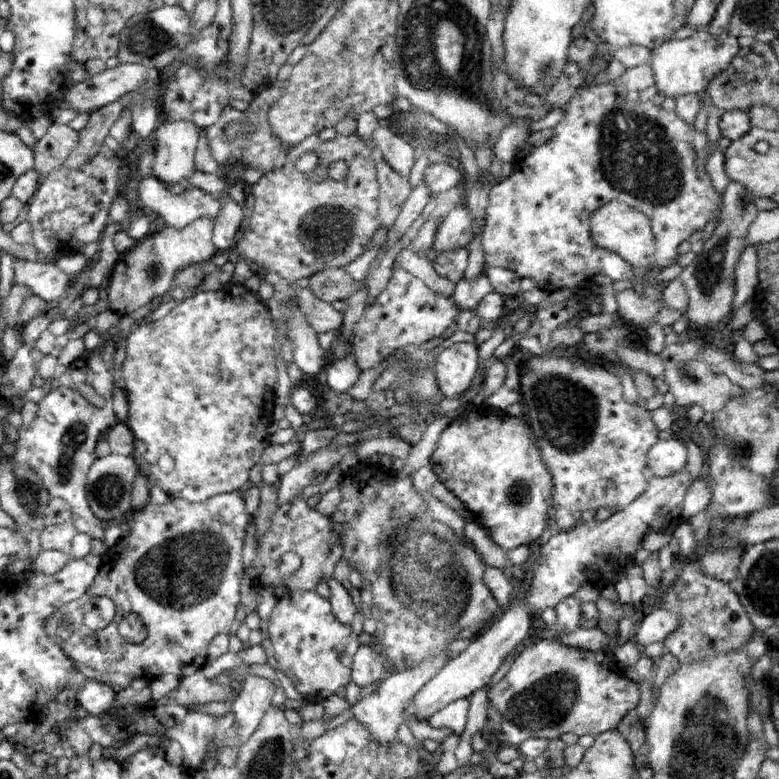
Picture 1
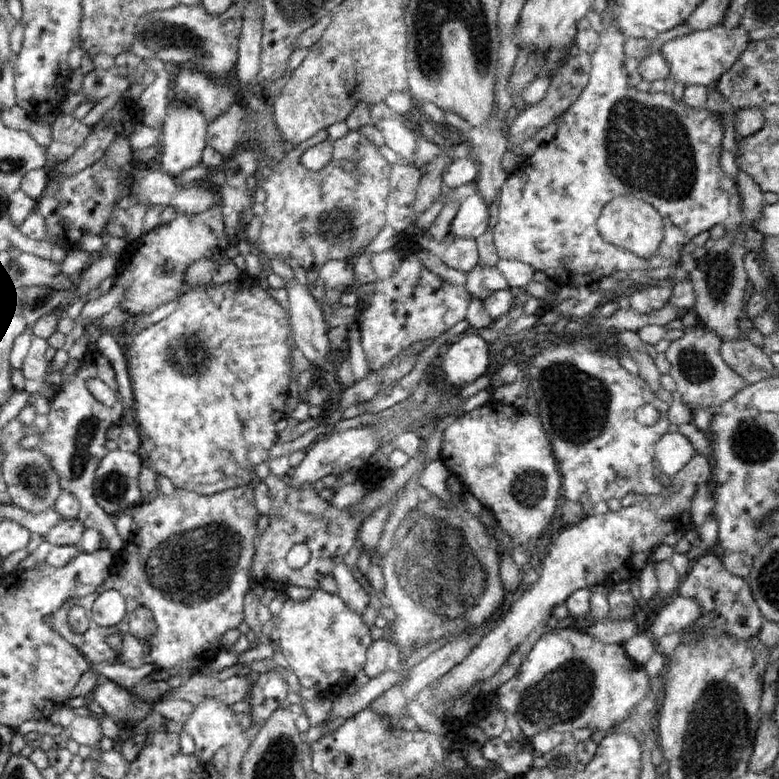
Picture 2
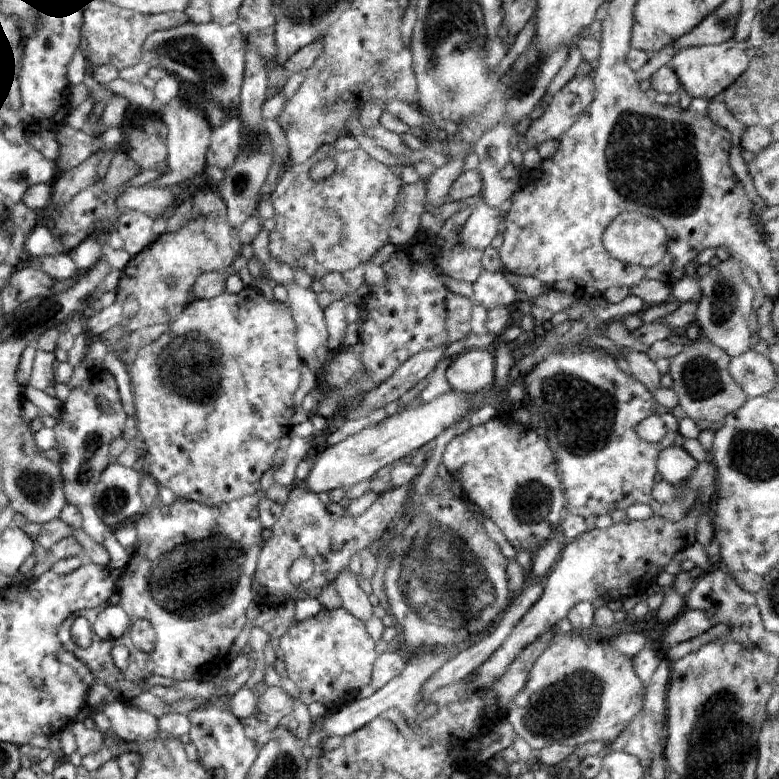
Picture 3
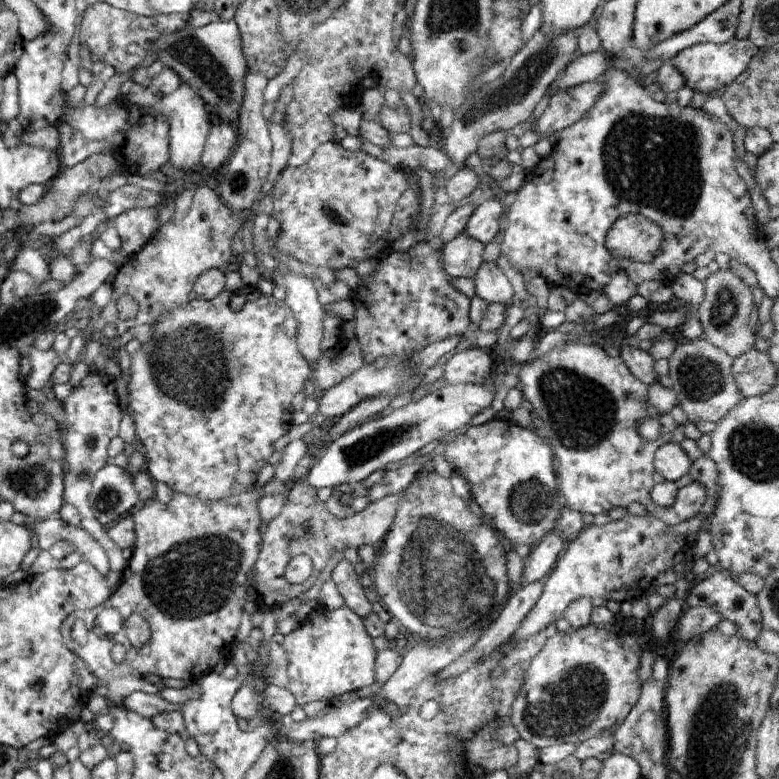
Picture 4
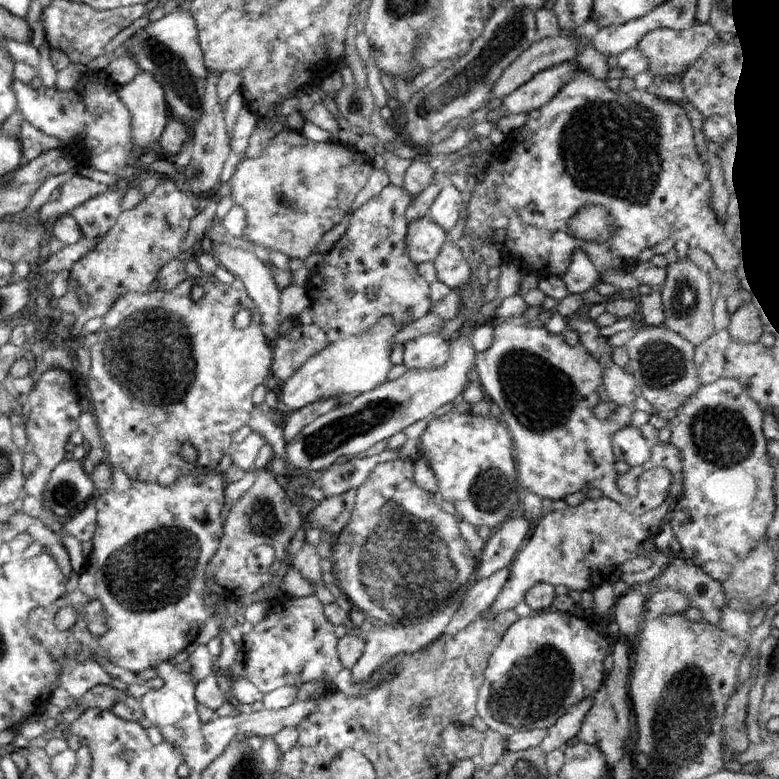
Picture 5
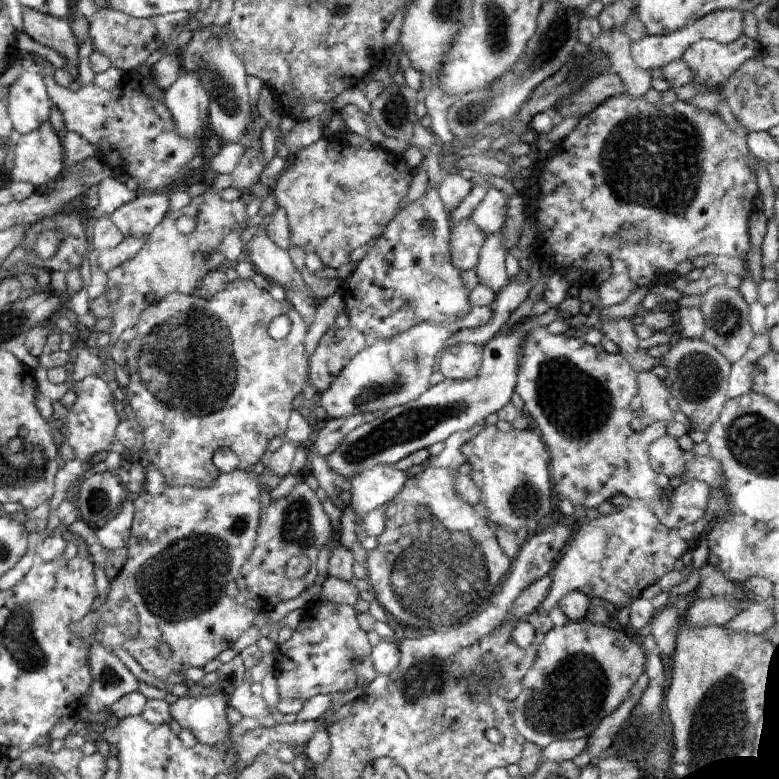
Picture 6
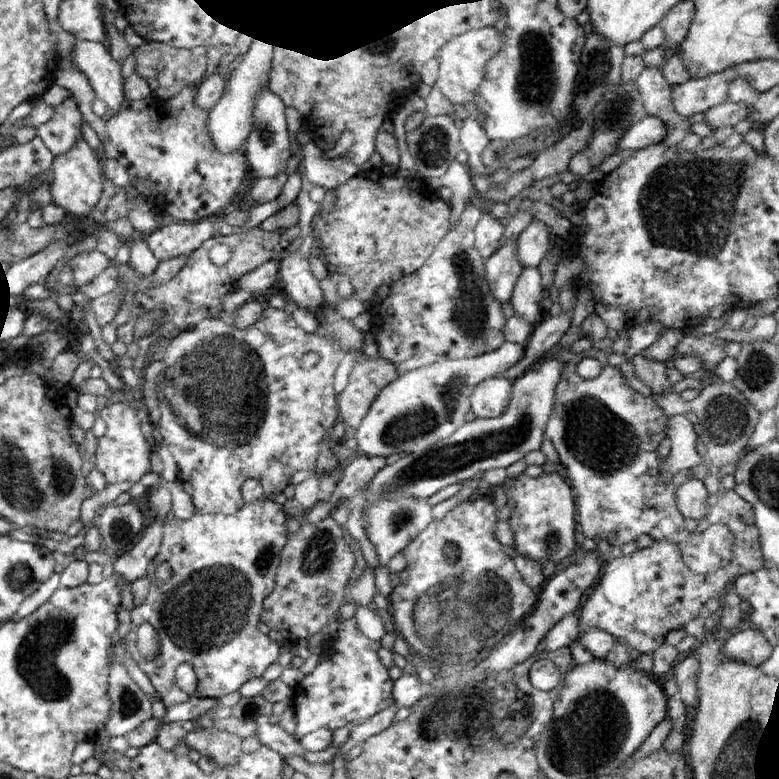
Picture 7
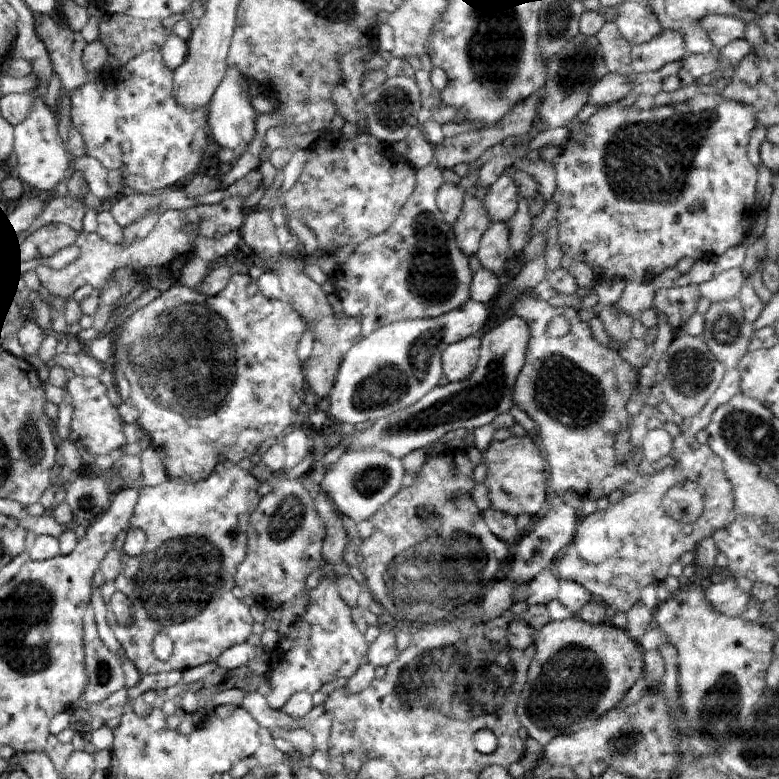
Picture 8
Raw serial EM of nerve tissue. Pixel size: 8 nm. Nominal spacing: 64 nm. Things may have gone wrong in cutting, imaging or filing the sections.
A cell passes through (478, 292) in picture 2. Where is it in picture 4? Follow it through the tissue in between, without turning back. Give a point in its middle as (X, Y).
(491, 285)

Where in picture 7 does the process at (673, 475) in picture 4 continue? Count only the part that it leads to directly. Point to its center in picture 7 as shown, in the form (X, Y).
(691, 499)

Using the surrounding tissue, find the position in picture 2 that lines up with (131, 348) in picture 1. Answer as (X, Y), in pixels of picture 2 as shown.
(142, 345)

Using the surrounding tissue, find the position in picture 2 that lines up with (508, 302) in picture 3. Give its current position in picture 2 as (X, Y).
(502, 287)

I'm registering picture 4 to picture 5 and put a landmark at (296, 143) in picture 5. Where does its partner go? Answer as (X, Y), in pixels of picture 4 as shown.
(337, 152)

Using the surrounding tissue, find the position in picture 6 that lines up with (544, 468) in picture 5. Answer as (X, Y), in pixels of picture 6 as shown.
(582, 480)

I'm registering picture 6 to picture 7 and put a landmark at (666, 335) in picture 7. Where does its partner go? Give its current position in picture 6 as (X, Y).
(633, 291)

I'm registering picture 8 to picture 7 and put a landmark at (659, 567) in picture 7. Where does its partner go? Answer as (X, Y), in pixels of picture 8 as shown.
(633, 523)

